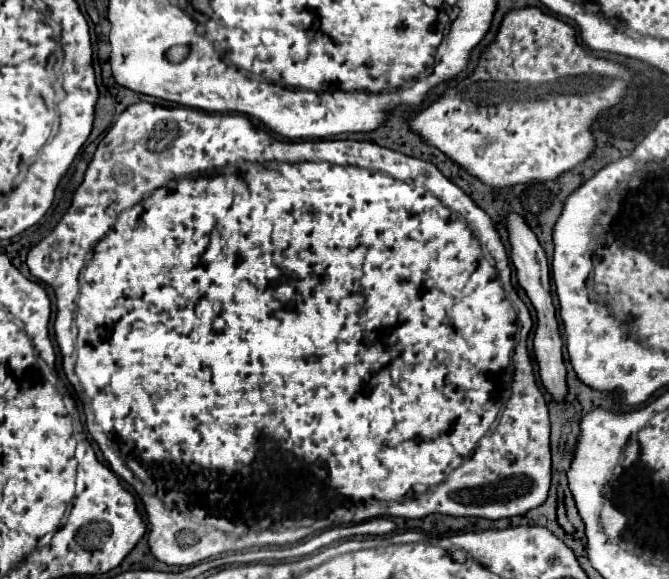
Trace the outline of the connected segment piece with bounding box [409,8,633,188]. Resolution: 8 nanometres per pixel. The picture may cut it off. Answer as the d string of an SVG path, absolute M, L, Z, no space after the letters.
M537 8L511 10L505 16L505 20L503 20L503 24L499 28L499 34L495 38L495 42L485 50L483 60L479 62L477 70L473 74L469 74L467 78L463 78L459 84L447 88L445 94L435 104L431 104L429 108L423 108L415 118L411 118L409 120L409 126L411 126L413 132L421 134L427 144L443 150L453 162L459 162L473 176L477 176L479 180L483 180L485 184L489 184L493 188L507 188L507 186L515 186L515 184L531 184L531 182L553 180L559 174L563 174L563 172L575 168L577 164L581 164L593 152L595 138L589 132L589 126L597 118L597 114L601 110L605 110L605 108L609 110L611 106L615 106L617 102L621 102L621 98L625 96L625 90L629 86L631 76L633 74L627 68L621 68L621 64L615 64L615 62L609 62L609 60L603 60L603 58L595 58L595 56L591 56L591 52L585 51L584 47L577 42L577 32L567 22L561 22L559 18L555 18L551 14L543 14Z

